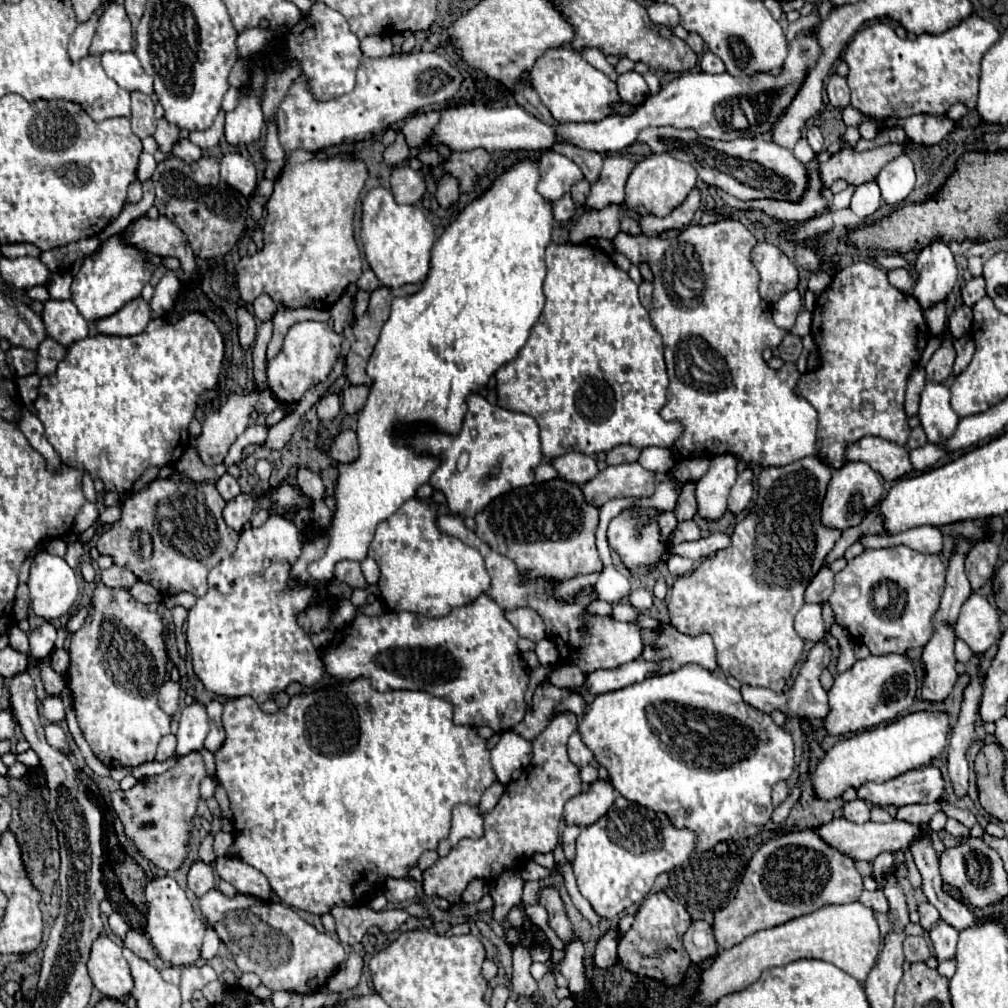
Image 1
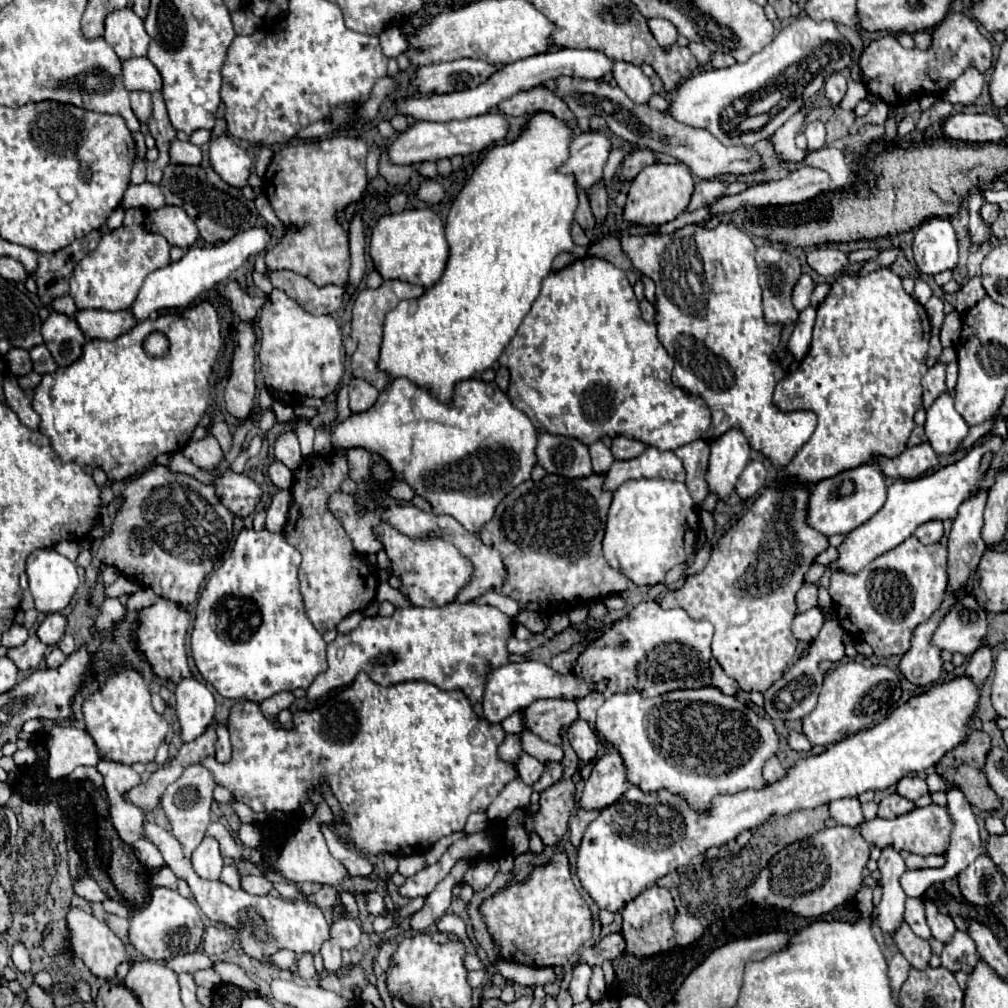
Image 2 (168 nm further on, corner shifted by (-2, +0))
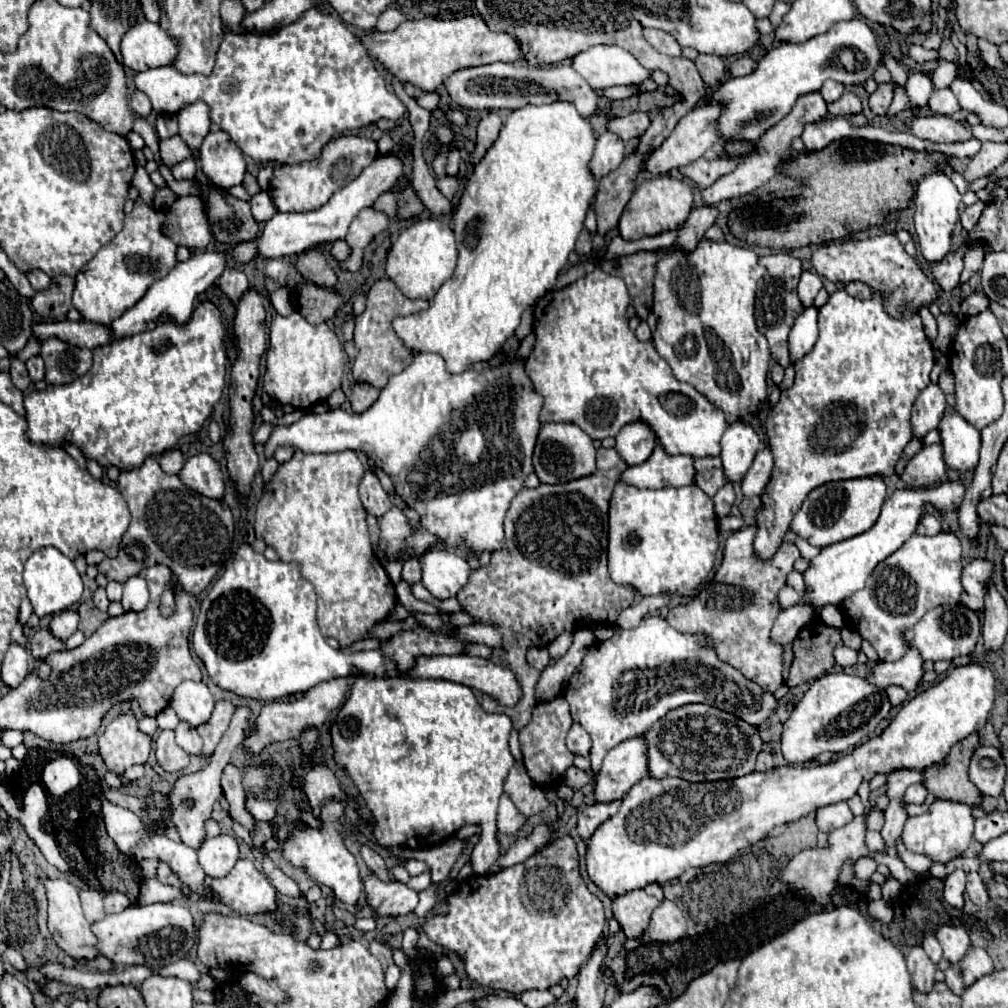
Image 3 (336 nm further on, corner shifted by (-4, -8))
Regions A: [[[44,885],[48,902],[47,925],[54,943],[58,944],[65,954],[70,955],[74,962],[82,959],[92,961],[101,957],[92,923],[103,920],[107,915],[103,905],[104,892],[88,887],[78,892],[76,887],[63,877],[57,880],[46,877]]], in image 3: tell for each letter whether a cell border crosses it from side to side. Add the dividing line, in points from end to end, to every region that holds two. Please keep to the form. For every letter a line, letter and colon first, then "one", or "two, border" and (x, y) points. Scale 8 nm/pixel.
A: two, border (79, 892), (83, 914), (91, 923)

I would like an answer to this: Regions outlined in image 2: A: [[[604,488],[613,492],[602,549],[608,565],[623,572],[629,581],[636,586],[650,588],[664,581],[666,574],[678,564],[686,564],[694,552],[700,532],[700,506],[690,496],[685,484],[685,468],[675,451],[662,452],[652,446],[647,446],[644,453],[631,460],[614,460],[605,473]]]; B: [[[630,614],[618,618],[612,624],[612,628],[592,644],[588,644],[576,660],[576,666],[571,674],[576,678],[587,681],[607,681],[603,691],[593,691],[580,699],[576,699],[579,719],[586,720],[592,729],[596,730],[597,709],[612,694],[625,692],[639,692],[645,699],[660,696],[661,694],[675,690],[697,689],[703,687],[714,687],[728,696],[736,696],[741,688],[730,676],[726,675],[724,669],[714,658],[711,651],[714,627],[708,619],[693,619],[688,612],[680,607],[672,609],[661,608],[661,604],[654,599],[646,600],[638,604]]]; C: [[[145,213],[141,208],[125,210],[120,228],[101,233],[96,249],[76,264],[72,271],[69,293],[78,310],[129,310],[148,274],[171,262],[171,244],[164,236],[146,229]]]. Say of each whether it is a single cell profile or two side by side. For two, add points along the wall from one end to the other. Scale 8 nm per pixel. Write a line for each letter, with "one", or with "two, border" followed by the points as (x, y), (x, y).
A: two, border (684, 482), (668, 478), (628, 479), (614, 492)
B: one
C: one

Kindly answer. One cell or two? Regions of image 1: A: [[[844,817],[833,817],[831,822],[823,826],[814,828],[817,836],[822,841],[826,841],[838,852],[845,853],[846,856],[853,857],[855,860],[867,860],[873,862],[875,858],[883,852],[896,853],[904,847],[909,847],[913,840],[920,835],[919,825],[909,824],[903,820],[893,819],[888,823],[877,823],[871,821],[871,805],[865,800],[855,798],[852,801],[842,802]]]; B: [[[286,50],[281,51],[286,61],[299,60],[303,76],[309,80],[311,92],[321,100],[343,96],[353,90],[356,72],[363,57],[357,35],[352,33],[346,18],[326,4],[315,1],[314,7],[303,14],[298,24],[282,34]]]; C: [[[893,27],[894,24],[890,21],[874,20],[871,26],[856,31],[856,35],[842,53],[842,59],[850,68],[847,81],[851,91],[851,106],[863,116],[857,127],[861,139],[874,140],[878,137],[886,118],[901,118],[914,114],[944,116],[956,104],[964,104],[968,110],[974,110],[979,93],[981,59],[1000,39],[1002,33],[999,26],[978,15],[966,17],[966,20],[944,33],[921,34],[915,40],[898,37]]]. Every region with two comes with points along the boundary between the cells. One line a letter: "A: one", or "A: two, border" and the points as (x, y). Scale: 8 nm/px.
A: two, border (842, 817), (855, 823), (870, 821)
B: one
C: one

